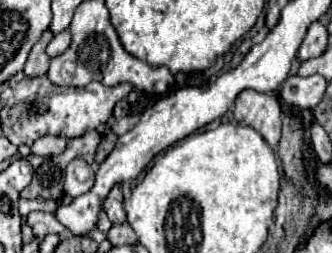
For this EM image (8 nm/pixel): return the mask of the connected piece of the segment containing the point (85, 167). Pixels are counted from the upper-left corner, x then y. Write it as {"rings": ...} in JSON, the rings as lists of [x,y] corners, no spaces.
{"rings":[[[72,160],[64,173],[64,195],[73,198],[88,192],[94,182],[94,166],[84,160]]]}

